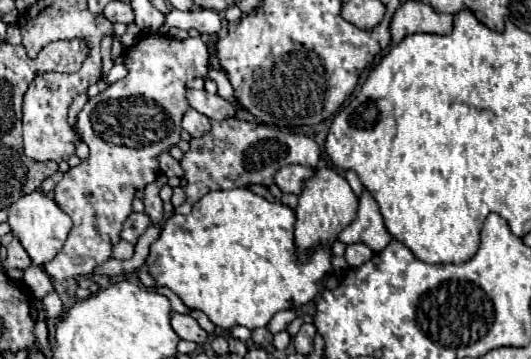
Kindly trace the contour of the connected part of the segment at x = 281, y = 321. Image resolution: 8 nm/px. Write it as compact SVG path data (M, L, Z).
M279 311L273 319L271 319L271 323L267 325L267 329L271 331L271 333L279 333L279 331L285 331L285 327L287 327L287 323L289 321L293 321L295 319L295 313L293 311Z

